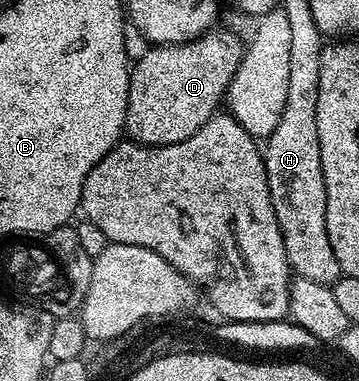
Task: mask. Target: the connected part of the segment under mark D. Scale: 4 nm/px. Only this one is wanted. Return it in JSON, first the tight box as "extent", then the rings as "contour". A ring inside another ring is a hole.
{"extent":[124,29,245,147],"contour":[[[209,29],[198,39],[188,43],[165,43],[152,45],[140,55],[140,60],[131,64],[128,72],[128,108],[124,130],[133,143],[145,143],[147,147],[165,147],[186,141],[206,125],[206,121],[217,114],[216,107],[225,102],[228,87],[232,83],[240,62],[244,59],[245,40],[228,31]]]}

